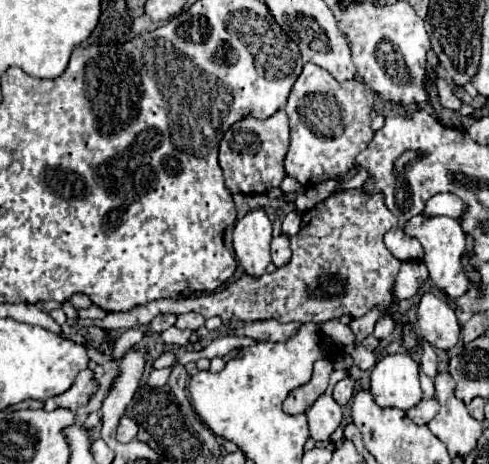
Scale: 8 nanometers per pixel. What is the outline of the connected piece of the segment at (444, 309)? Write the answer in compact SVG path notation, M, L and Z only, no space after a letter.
M432 292L422 294L418 304L418 328L420 336L430 342L434 348L448 350L456 346L460 336L460 324L454 310L446 300L438 298Z

